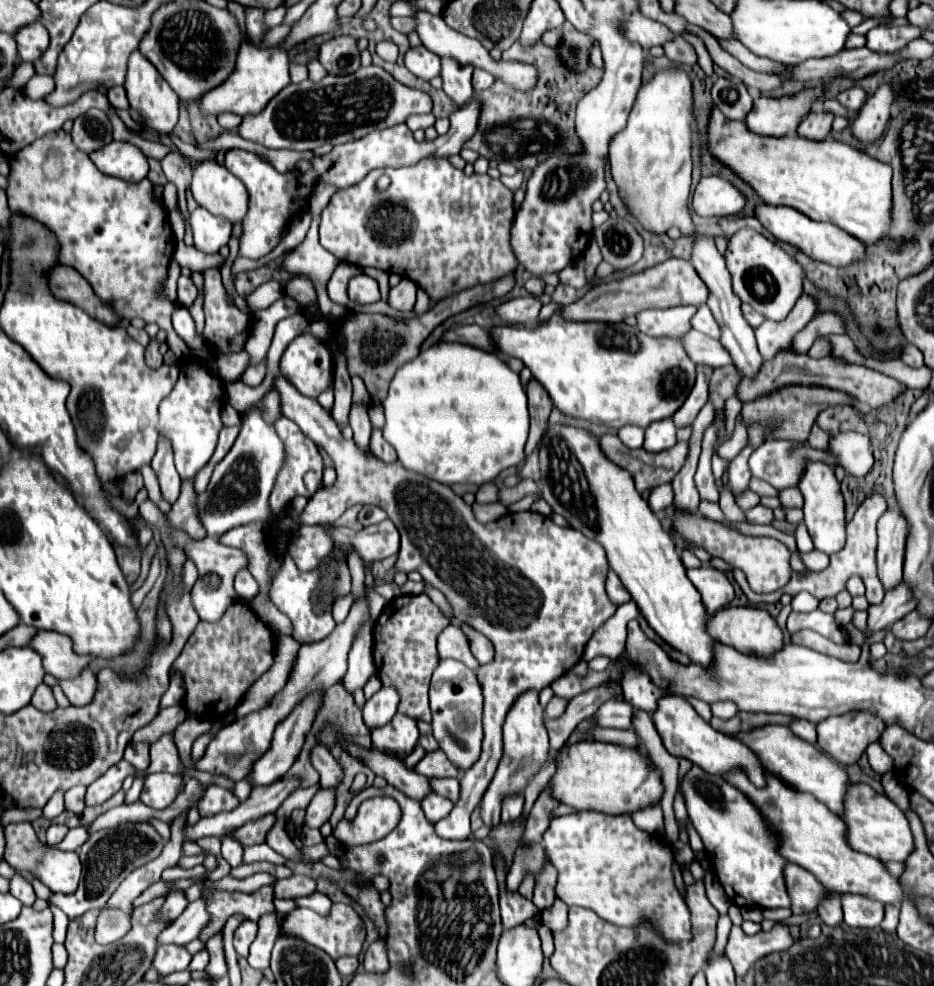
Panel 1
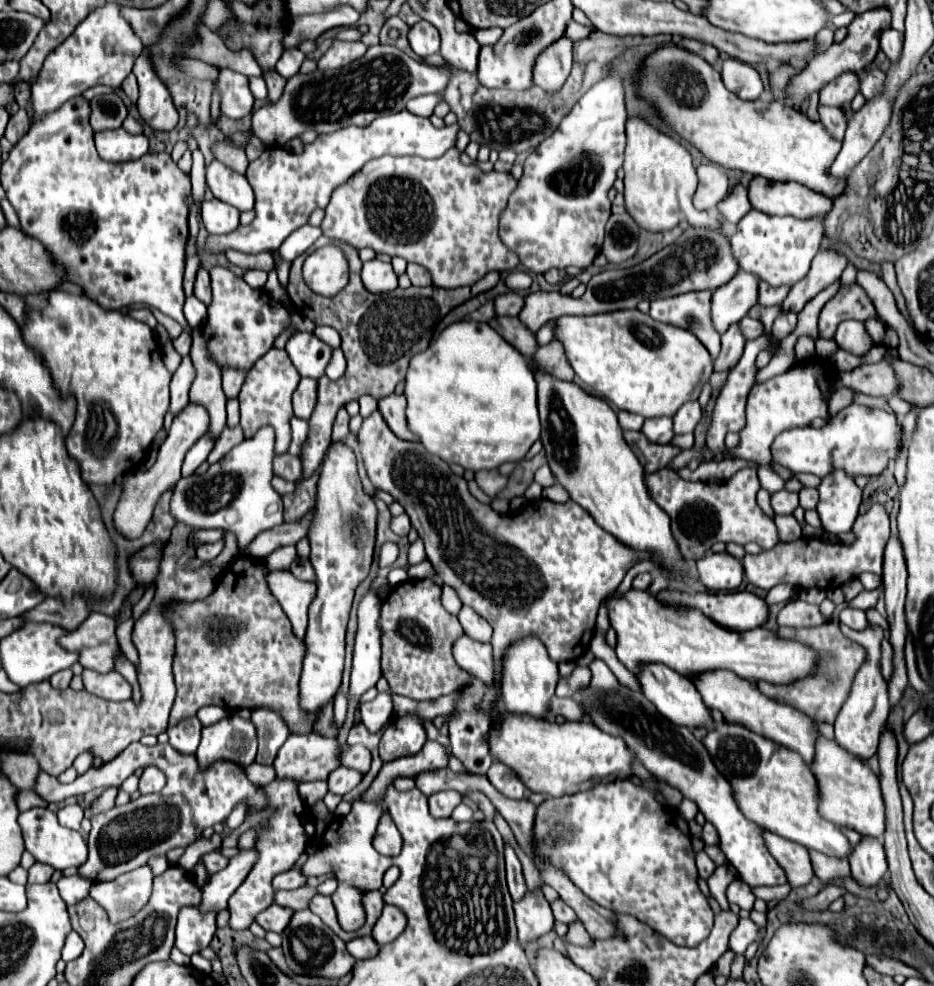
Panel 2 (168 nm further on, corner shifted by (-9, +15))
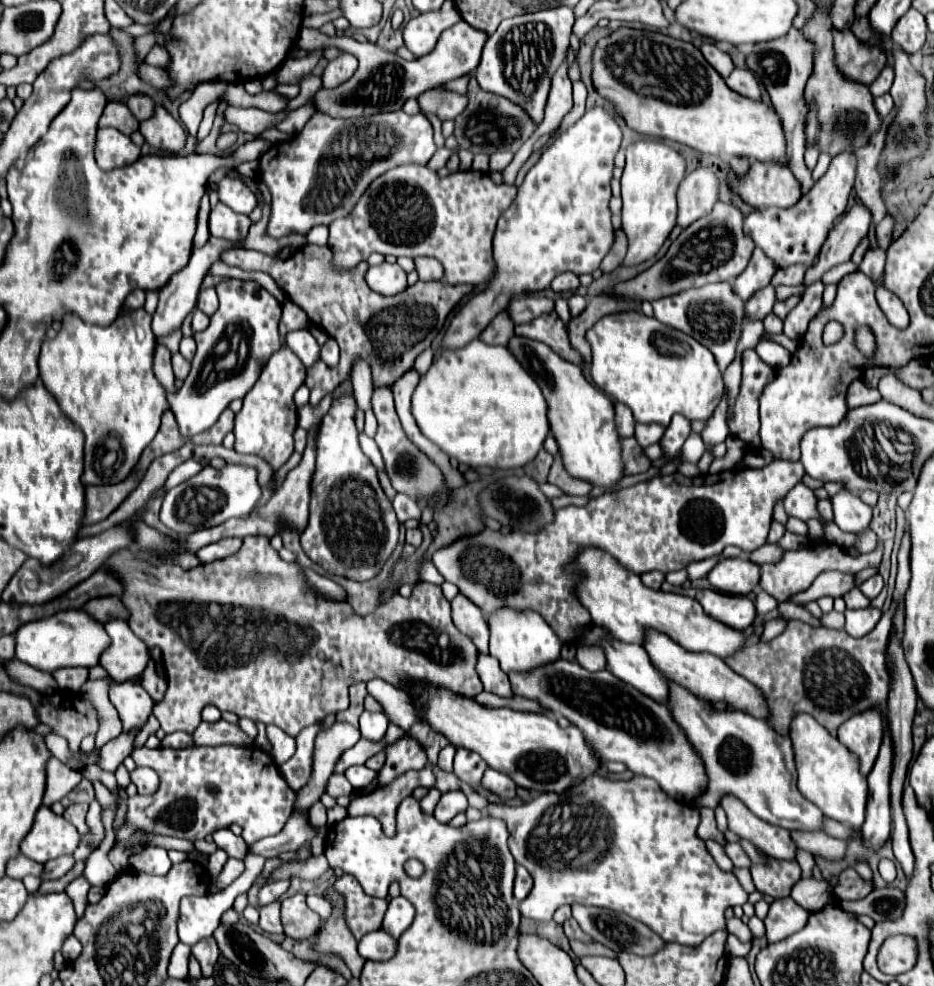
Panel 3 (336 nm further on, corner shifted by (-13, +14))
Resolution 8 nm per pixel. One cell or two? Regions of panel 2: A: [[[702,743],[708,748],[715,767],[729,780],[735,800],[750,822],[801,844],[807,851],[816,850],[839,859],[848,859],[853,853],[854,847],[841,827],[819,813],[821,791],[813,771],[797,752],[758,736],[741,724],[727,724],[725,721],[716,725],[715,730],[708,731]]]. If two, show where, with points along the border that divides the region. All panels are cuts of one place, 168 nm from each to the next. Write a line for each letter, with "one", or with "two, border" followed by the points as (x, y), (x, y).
A: one

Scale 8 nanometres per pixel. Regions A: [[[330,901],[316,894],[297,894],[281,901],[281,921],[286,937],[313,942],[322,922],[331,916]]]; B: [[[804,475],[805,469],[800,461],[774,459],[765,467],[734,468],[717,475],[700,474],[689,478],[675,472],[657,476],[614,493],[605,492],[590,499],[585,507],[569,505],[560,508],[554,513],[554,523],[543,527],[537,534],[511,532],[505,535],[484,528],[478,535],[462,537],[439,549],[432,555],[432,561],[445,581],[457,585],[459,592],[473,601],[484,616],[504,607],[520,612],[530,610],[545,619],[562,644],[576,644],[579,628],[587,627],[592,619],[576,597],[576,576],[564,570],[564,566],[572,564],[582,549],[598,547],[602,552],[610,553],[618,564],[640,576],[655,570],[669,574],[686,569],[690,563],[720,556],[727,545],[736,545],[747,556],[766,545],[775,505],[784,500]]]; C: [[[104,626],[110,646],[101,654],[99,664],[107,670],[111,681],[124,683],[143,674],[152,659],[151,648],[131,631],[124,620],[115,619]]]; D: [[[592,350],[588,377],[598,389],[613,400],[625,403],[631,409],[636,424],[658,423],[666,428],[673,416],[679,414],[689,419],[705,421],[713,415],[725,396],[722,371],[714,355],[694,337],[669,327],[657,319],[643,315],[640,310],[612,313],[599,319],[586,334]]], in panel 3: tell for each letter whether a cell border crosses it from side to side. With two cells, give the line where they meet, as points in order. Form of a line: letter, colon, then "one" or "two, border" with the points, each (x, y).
A: two, border (306, 896), (306, 904), (323, 920)
B: one
C: one
D: one

